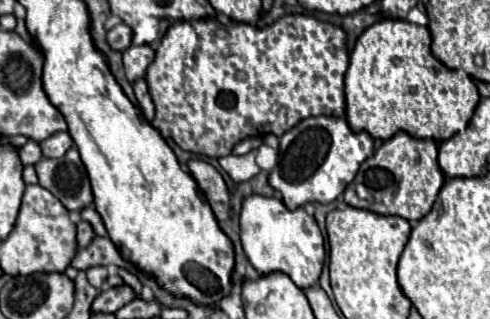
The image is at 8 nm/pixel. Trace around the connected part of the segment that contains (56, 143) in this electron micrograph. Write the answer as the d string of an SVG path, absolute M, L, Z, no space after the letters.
M63 131L63 133L53 133L51 137L43 139L39 145L41 145L43 157L63 157L67 149L73 145L73 141L71 141L71 135Z

